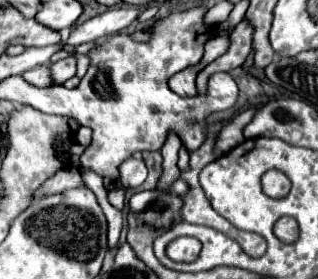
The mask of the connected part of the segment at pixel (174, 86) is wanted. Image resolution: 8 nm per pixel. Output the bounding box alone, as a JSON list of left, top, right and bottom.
[170,67,198,97]

